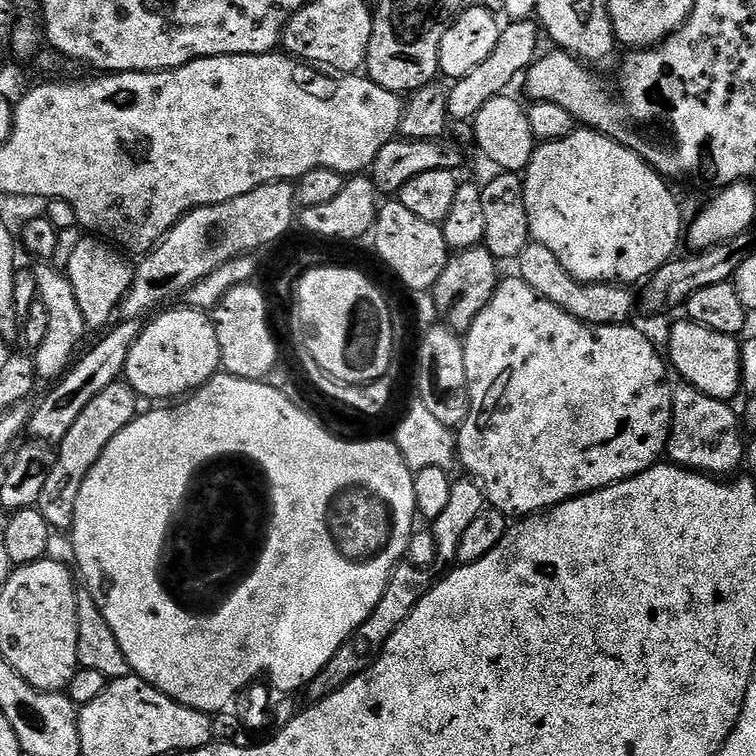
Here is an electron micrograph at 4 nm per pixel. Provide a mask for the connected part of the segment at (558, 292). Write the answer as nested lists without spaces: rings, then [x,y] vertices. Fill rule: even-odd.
[[[529,242],[526,250],[522,250],[522,254],[518,257],[519,264],[518,275],[526,282],[526,286],[530,286],[530,290],[546,298],[546,302],[554,302],[554,306],[566,310],[566,314],[578,318],[584,324],[593,324],[596,328],[607,324],[628,324],[631,321],[632,311],[634,313],[637,311],[638,296],[631,287],[622,284],[578,282],[578,278],[569,274],[566,266],[562,266],[562,262],[554,258],[551,250],[546,250],[546,246],[541,244]]]

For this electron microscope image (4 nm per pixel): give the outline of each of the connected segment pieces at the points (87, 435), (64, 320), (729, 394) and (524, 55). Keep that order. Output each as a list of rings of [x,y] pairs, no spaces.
[[[117,382],[106,386],[82,415],[78,422],[70,426],[66,438],[62,438],[55,449],[56,461],[46,478],[46,486],[42,486],[42,494],[38,498],[36,507],[39,508],[42,518],[57,533],[67,533],[74,522],[74,506],[78,506],[78,493],[82,491],[82,482],[90,474],[90,470],[98,462],[100,455],[106,450],[106,446],[112,439],[125,428],[131,420],[136,419],[138,397],[135,390],[127,382]]]
[[[51,266],[42,267],[45,268],[37,267],[35,269],[36,291],[38,298],[46,306],[50,327],[46,330],[46,338],[42,342],[42,346],[38,346],[34,350],[34,359],[37,377],[41,381],[56,382],[68,372],[77,359],[78,353],[81,351],[80,343],[84,340],[84,332],[89,331],[89,326],[84,321],[82,310],[78,310],[78,298],[74,298],[74,286],[69,282],[67,275]]]
[[[681,318],[668,332],[666,356],[675,375],[677,372],[683,383],[694,386],[699,392],[715,400],[732,402],[732,399],[738,394],[741,395],[742,392],[740,345],[741,341],[735,336],[727,336],[718,330],[710,330],[692,320]]]
[[[518,20],[509,23],[501,31],[498,46],[494,46],[494,54],[490,54],[490,58],[486,58],[482,66],[478,66],[468,76],[464,76],[451,85],[452,88],[448,92],[449,117],[453,121],[471,121],[478,114],[478,110],[486,106],[486,102],[490,102],[496,96],[505,95],[509,91],[508,87],[519,76],[521,79],[537,59],[536,47],[540,44],[540,36],[542,40],[541,29],[532,20]]]

